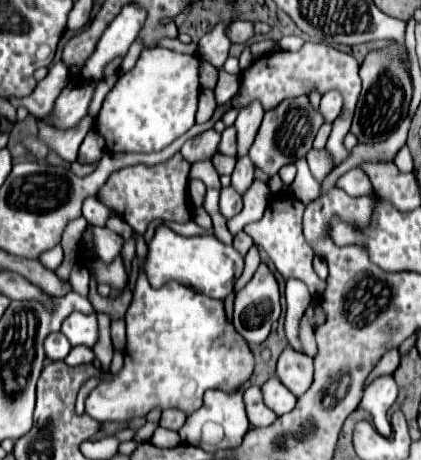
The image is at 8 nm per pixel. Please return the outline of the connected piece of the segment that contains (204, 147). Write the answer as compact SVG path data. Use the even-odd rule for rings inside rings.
M206 130L200 136L186 140L180 154L190 164L200 162L200 160L212 160L212 156L218 154L218 142L220 142L220 134L216 130Z

